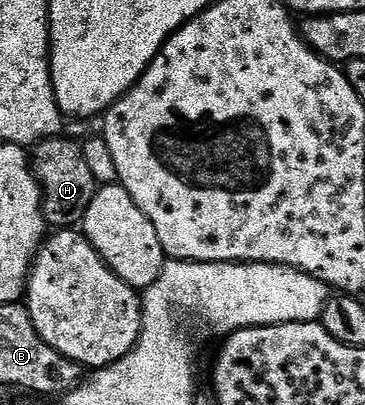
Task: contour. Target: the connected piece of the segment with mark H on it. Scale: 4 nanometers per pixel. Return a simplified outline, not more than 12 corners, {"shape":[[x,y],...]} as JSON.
{"shape":[[81,145],[33,147],[47,227],[77,227],[100,188]]}

